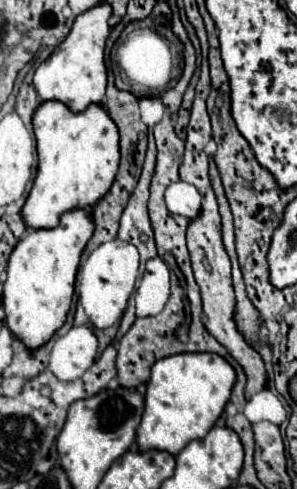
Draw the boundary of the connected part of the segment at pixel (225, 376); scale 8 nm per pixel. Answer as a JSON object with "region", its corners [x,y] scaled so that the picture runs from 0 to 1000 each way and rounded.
{"region":[[[589,724],[529,736],[488,798],[488,838],[461,875],[461,920],[549,920],[596,933],[636,900],[677,900],[724,871],[791,785],[791,757],[731,724]]]}

